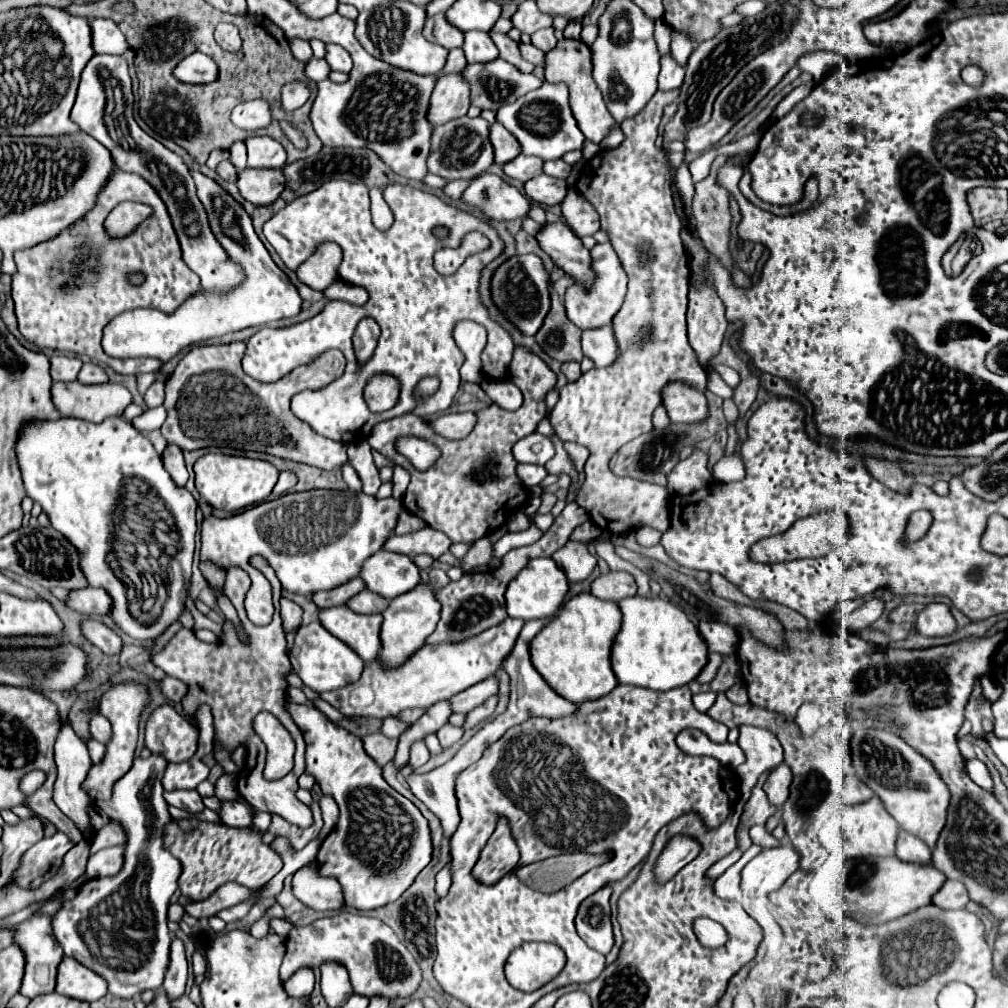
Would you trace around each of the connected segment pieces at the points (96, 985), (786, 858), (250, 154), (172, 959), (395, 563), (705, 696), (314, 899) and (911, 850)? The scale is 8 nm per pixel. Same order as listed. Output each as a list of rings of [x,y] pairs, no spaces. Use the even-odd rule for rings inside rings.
[[[63,957],[57,973],[57,993],[77,993],[75,999],[91,1003],[107,993],[107,981],[79,961],[75,961],[73,957]],[[79,993],[99,993],[99,997],[83,997]]]
[[[791,845],[763,849],[743,869],[743,893],[759,897],[781,889],[783,883],[799,869],[799,859],[799,853]]]
[[[249,137],[247,141],[247,165],[253,169],[281,169],[285,165],[285,149],[275,139]]]
[[[173,937],[171,955],[169,955],[169,969],[165,973],[165,981],[163,981],[161,989],[169,995],[169,999],[177,999],[185,993],[185,981],[187,981],[185,947],[179,937]]]
[[[385,549],[365,561],[361,577],[369,591],[383,595],[385,599],[395,599],[421,583],[419,567],[411,557]]]
[[[709,691],[709,693],[699,693],[699,695],[693,695],[693,703],[695,703],[695,709],[705,713],[717,699],[717,693]]]
[[[315,861],[307,863],[299,871],[293,873],[293,895],[307,907],[315,911],[339,911],[343,907],[341,885],[329,877],[321,877],[317,873]]]
[[[901,831],[897,837],[897,857],[903,861],[911,861],[911,863],[929,863],[931,849],[919,837],[907,831]]]

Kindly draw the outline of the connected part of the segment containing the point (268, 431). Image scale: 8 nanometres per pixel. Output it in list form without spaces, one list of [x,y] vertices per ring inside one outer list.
[[[243,341],[225,345],[197,345],[175,367],[165,383],[165,409],[167,419],[161,427],[167,443],[177,445],[181,451],[201,447],[231,447],[241,451],[261,451],[281,459],[313,465],[319,469],[337,469],[337,441],[319,433],[295,417],[291,411],[291,397],[301,389],[321,389],[341,377],[345,357],[341,351],[325,351],[309,365],[293,369],[281,381],[259,383],[245,375],[241,357],[245,351]]]

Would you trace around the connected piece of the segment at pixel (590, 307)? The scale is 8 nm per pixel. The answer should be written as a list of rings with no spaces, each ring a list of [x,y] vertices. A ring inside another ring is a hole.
[[[597,243],[591,249],[593,255],[593,271],[597,273],[597,279],[593,283],[593,289],[585,291],[579,285],[571,285],[565,293],[565,311],[567,317],[573,325],[577,325],[579,329],[597,329],[603,325],[609,325],[611,319],[615,317],[615,313],[621,309],[623,297],[627,293],[627,273],[613,249],[611,243]]]

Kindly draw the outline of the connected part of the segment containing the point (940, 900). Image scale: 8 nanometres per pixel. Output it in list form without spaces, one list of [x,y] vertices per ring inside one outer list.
[[[947,881],[933,895],[933,905],[941,909],[963,909],[967,903],[969,903],[969,895],[961,881]]]

